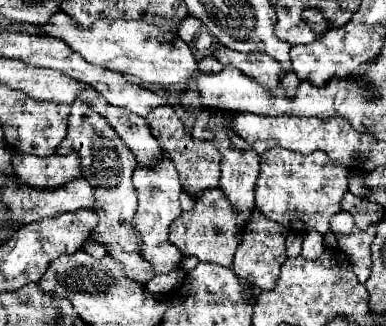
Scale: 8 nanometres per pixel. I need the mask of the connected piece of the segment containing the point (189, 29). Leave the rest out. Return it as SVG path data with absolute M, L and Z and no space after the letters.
M188 16L186 22L182 22L182 32L178 32L178 36L186 42L192 42L202 30L202 22L198 22L194 16Z

